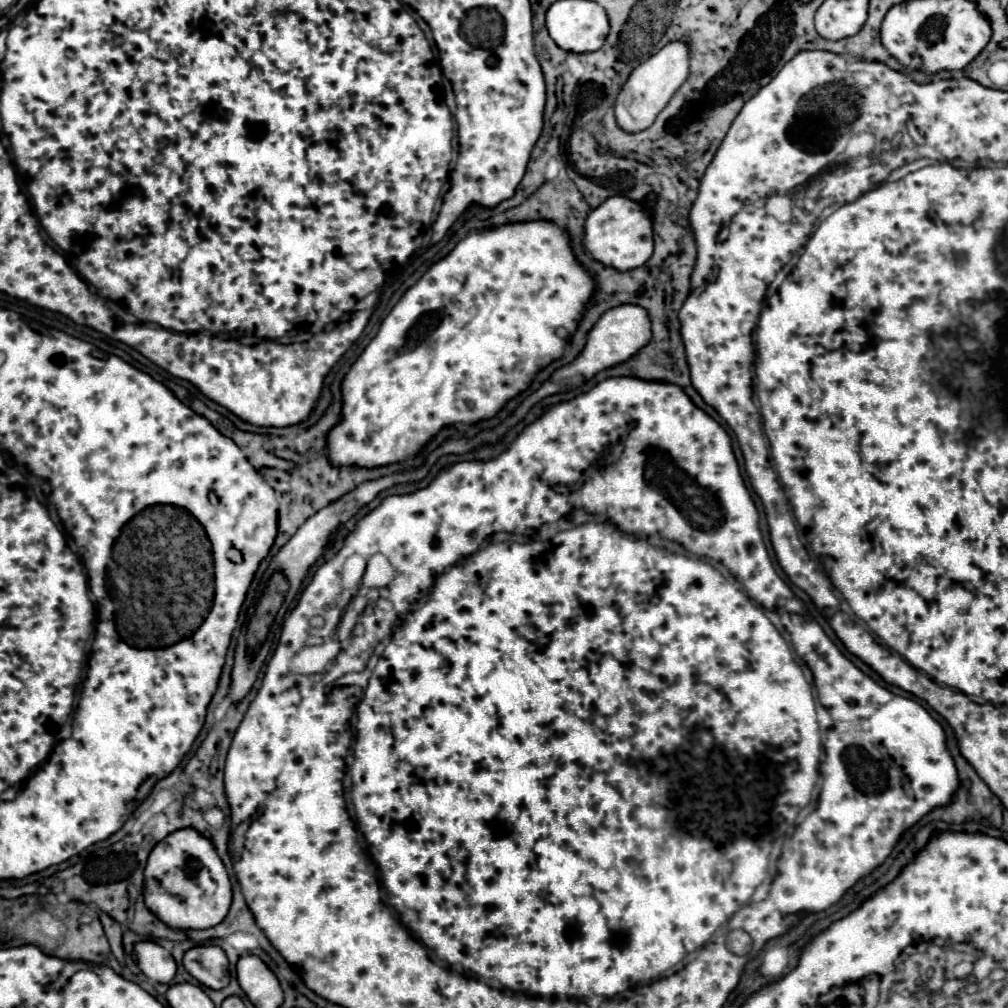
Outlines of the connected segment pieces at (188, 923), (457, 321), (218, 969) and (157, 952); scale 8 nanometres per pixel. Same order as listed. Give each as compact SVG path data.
M186 827L164 837L144 869L144 903L172 929L208 929L218 925L232 903L232 887L222 859L210 839Z
M536 219L536 223L506 223L492 231L470 231L444 259L434 263L394 305L394 309L388 313L388 317L382 321L380 331L376 337L368 343L368 347L362 351L356 359L356 363L350 367L342 381L342 411L340 421L332 431L328 431L328 459L332 463L360 463L360 467L384 467L402 463L406 459L416 457L424 445L428 445L440 429L456 423L472 425L482 419L494 417L510 399L524 393L532 379L536 377L536 371L542 371L552 361L560 359L564 355L564 339L560 339L558 329L576 331L578 323L586 311L586 305L592 301L596 293L596 283L592 283L592 273L576 259L572 241L568 231L556 223L544 223L544 219Z
M198 945L184 953L184 969L202 985L222 989L230 981L228 957L216 945Z
M138 941L134 945L134 959L140 971L158 983L170 983L176 975L174 957L168 949L160 947L154 941Z

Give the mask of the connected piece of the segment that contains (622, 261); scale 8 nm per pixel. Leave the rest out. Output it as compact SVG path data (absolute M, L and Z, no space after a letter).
M616 195L608 197L598 209L594 209L586 219L586 237L584 237L586 251L604 265L610 265L618 271L628 271L634 267L644 265L654 247L652 235L652 217L644 203L636 203L634 199Z

